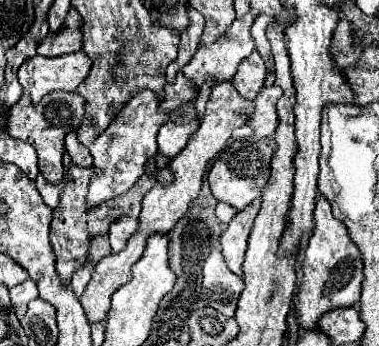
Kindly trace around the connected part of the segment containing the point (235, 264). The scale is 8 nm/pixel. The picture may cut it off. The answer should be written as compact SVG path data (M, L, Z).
M249 204L245 210L237 212L237 216L229 222L227 230L221 236L221 246L223 246L223 256L227 260L227 266L233 274L241 276L241 264L245 260L245 250L247 250L247 238L253 228L253 220L259 212L257 204Z

